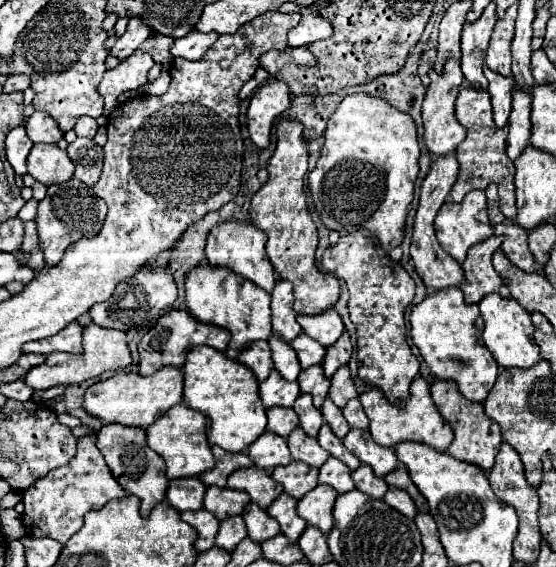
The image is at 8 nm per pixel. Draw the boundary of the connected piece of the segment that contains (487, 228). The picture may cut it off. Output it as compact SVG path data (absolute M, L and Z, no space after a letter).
M473 190L469 192L461 204L455 202L445 202L435 218L435 234L439 244L457 260L463 262L467 256L467 250L477 244L487 240L489 236L493 236L493 226L489 222L489 214L487 214L487 198L483 190Z

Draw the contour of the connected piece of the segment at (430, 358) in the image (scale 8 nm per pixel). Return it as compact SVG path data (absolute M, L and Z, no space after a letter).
M445 288L425 296L423 302L413 306L411 316L411 340L421 352L431 372L441 380L455 380L459 392L467 400L483 402L497 380L497 362L483 344L483 318L477 304L463 300L461 288Z

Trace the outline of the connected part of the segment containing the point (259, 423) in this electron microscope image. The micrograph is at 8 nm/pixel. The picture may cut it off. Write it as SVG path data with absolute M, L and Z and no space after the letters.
M195 346L183 364L185 404L203 412L207 422L209 444L217 444L227 452L247 450L267 426L265 406L259 398L259 382L255 374L237 360L227 358L211 346Z

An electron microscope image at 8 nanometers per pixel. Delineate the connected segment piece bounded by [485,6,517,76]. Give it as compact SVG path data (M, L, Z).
M509 6L503 20L495 24L495 30L487 48L487 66L501 76L511 76L511 40L513 40L513 24L517 16L517 6Z

